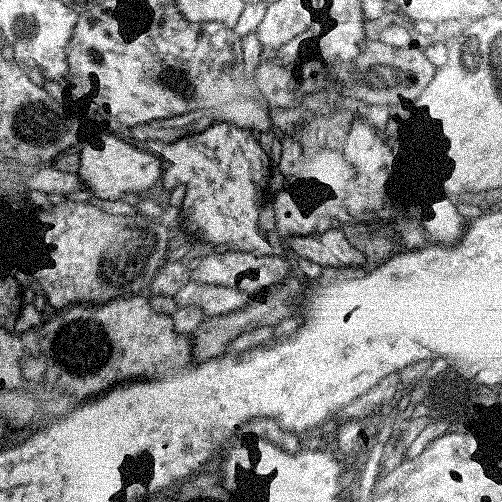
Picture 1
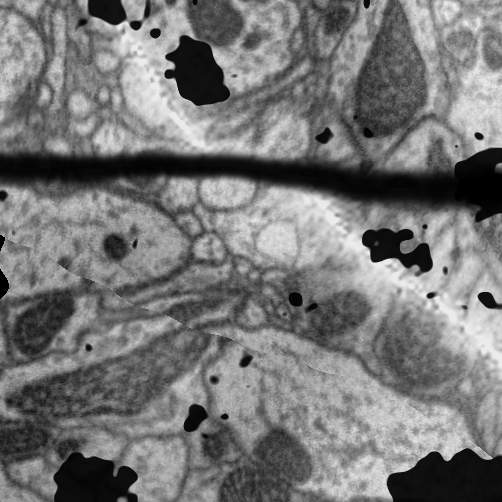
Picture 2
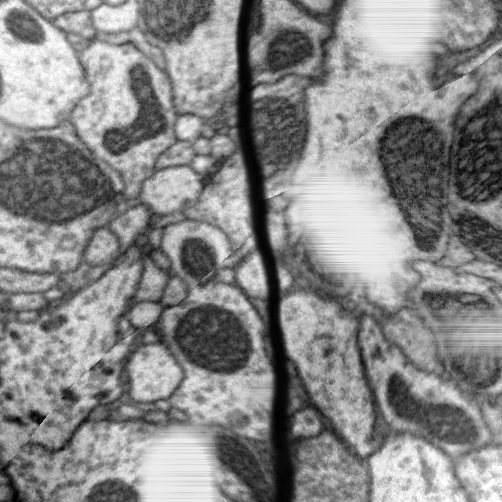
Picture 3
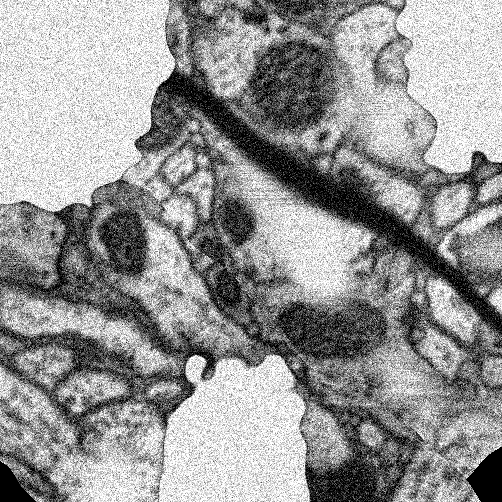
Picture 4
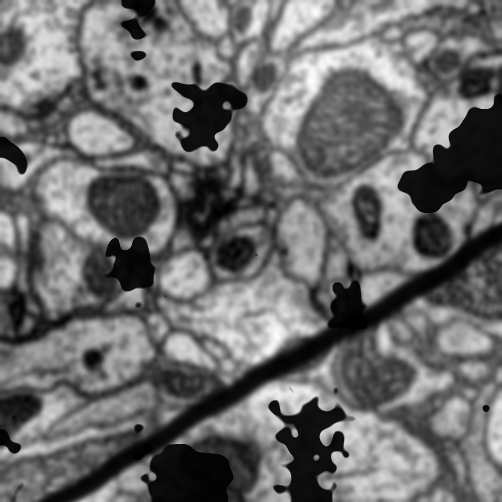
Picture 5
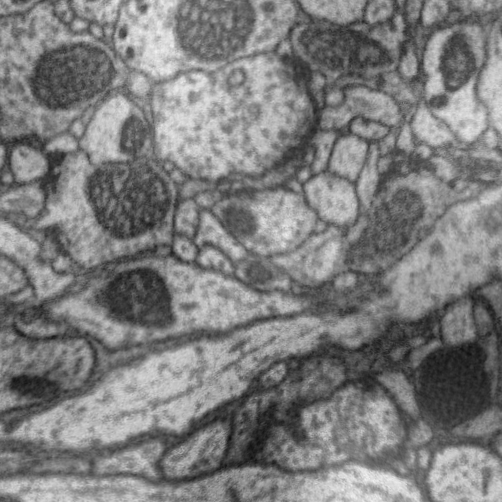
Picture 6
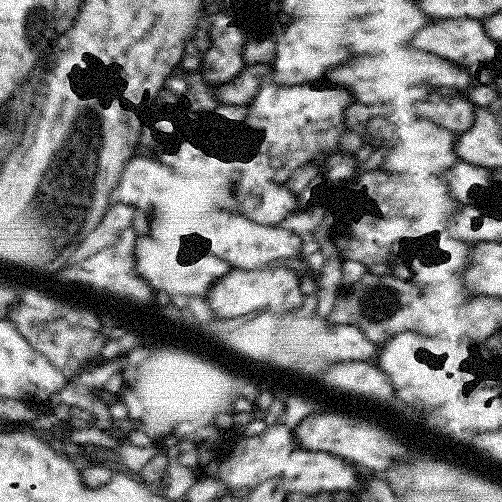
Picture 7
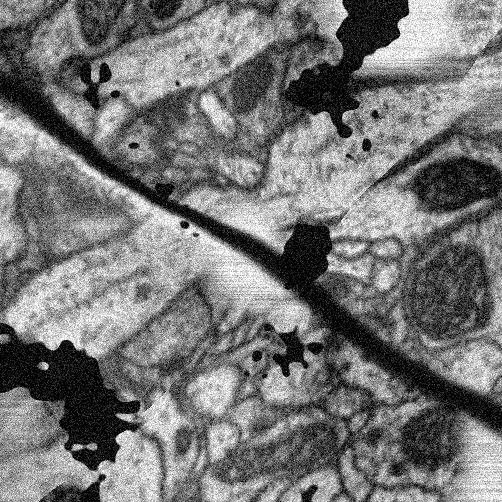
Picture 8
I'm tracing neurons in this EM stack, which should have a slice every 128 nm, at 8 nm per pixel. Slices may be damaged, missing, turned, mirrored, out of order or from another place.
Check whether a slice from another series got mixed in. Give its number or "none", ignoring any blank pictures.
7

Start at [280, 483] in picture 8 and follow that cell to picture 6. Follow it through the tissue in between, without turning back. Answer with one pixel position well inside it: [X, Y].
[382, 8]

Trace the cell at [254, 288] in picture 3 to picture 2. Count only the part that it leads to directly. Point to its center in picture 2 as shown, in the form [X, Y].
[233, 187]

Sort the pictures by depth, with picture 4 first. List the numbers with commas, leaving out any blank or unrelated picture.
4, 6, 8, 1, 2, 5, 3

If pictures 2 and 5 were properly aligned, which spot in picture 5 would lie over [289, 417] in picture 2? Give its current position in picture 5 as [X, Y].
[231, 438]

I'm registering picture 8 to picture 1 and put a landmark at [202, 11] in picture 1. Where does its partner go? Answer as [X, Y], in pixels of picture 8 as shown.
[408, 497]

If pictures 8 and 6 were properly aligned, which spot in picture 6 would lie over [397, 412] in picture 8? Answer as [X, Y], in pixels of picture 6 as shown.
[248, 54]

